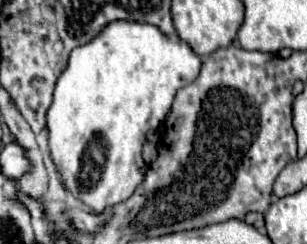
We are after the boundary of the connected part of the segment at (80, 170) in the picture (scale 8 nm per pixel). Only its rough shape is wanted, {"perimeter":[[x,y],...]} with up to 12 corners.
{"perimeter":[[110,22],[72,50],[50,158],[96,214],[148,170],[146,132],[202,60]]}

